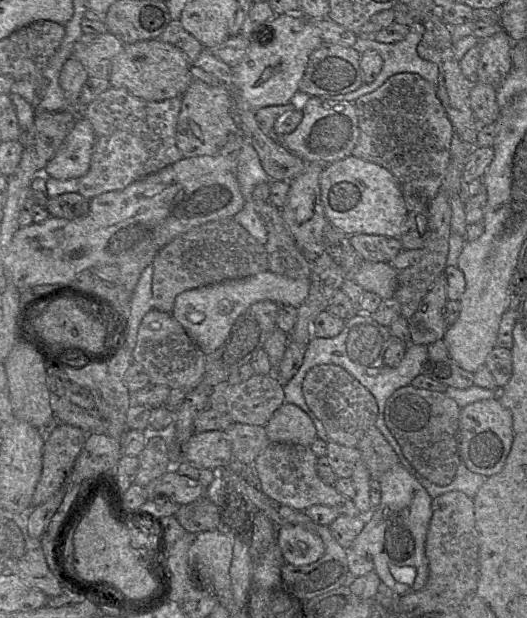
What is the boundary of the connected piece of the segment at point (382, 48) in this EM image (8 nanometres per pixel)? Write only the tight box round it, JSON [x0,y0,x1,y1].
[319,25,439,103]

